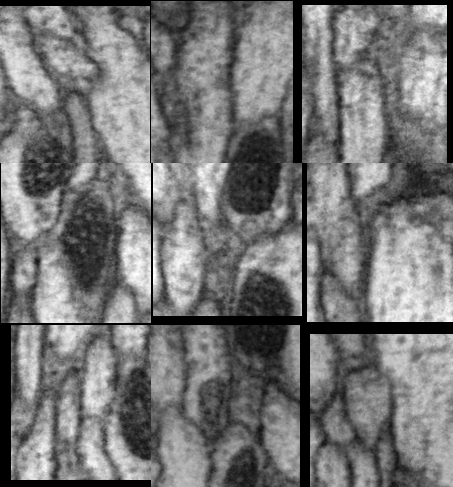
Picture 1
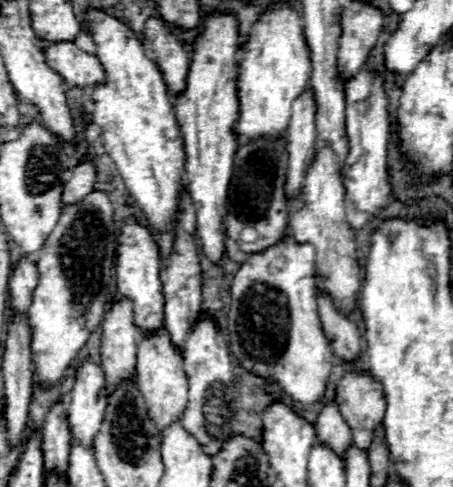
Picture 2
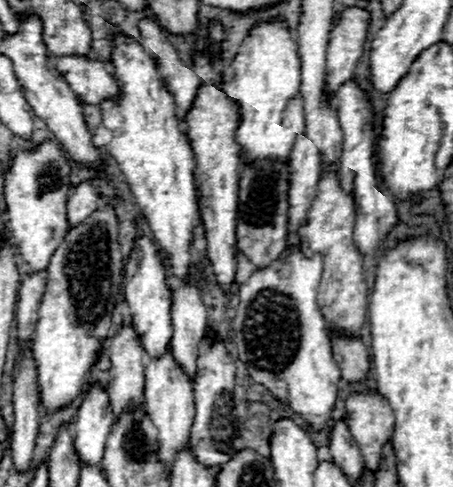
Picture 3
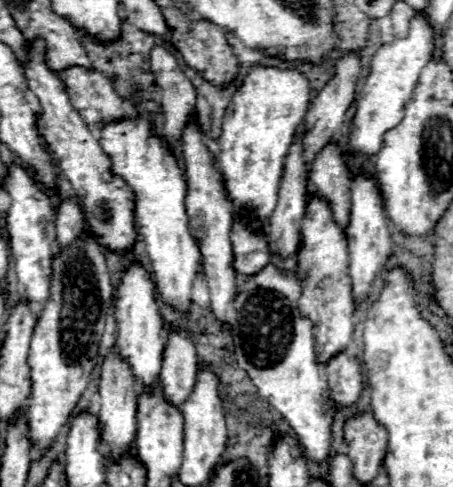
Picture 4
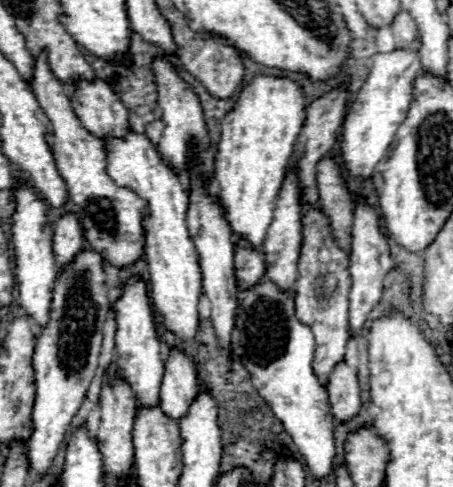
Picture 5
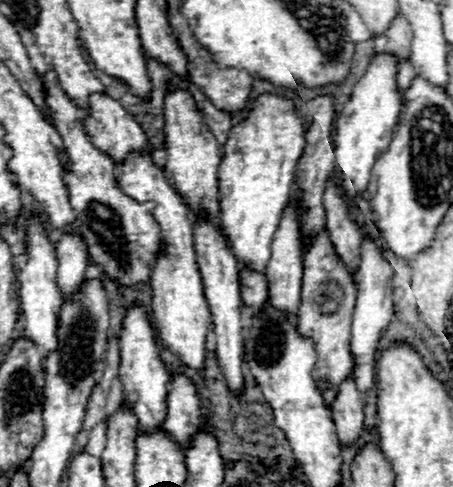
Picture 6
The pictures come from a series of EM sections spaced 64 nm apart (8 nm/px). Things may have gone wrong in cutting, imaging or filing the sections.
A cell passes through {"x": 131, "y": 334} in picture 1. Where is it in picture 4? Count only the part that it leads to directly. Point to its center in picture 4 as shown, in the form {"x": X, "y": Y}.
{"x": 118, "y": 388}

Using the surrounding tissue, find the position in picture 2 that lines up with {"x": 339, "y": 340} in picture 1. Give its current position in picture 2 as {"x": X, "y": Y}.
{"x": 332, "y": 331}

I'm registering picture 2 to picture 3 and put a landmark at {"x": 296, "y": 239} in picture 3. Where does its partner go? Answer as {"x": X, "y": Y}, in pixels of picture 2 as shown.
{"x": 288, "y": 233}

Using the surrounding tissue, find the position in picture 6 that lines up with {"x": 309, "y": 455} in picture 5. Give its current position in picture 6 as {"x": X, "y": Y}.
{"x": 313, "y": 461}

